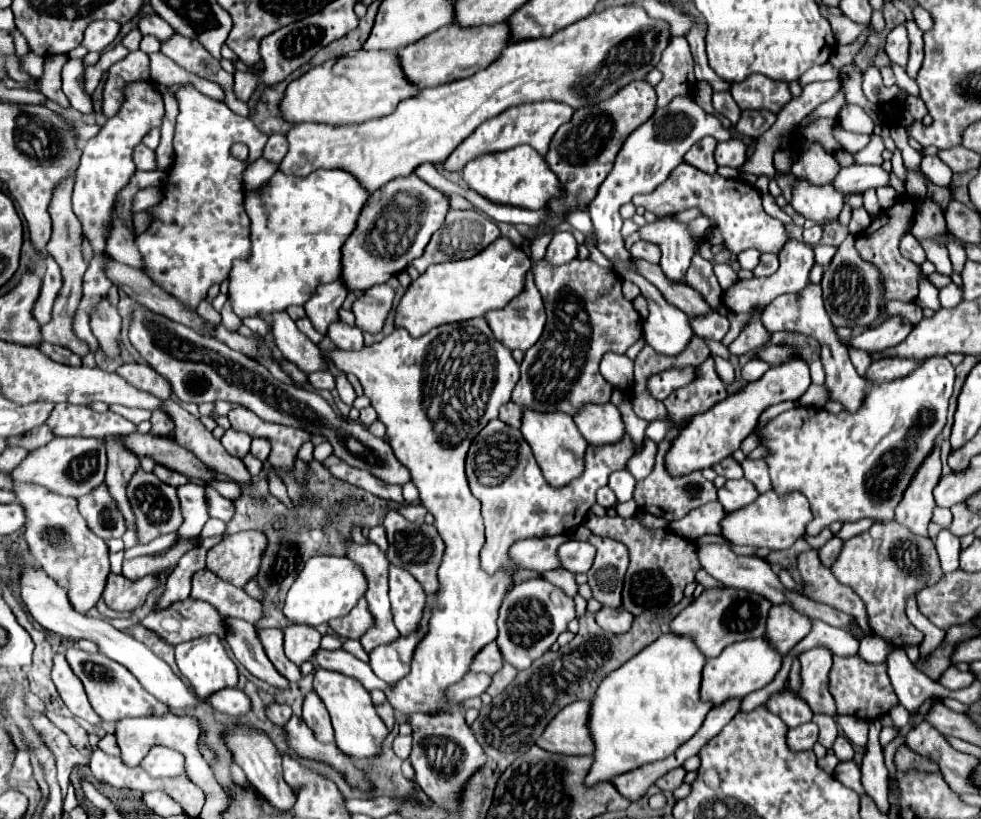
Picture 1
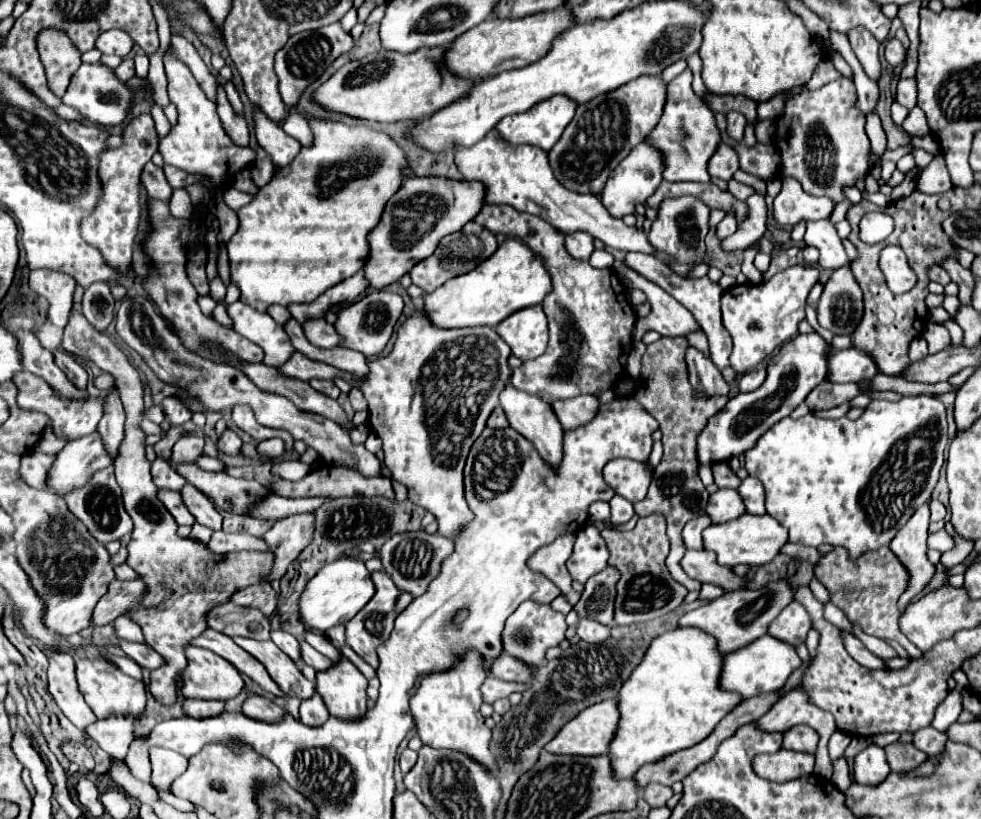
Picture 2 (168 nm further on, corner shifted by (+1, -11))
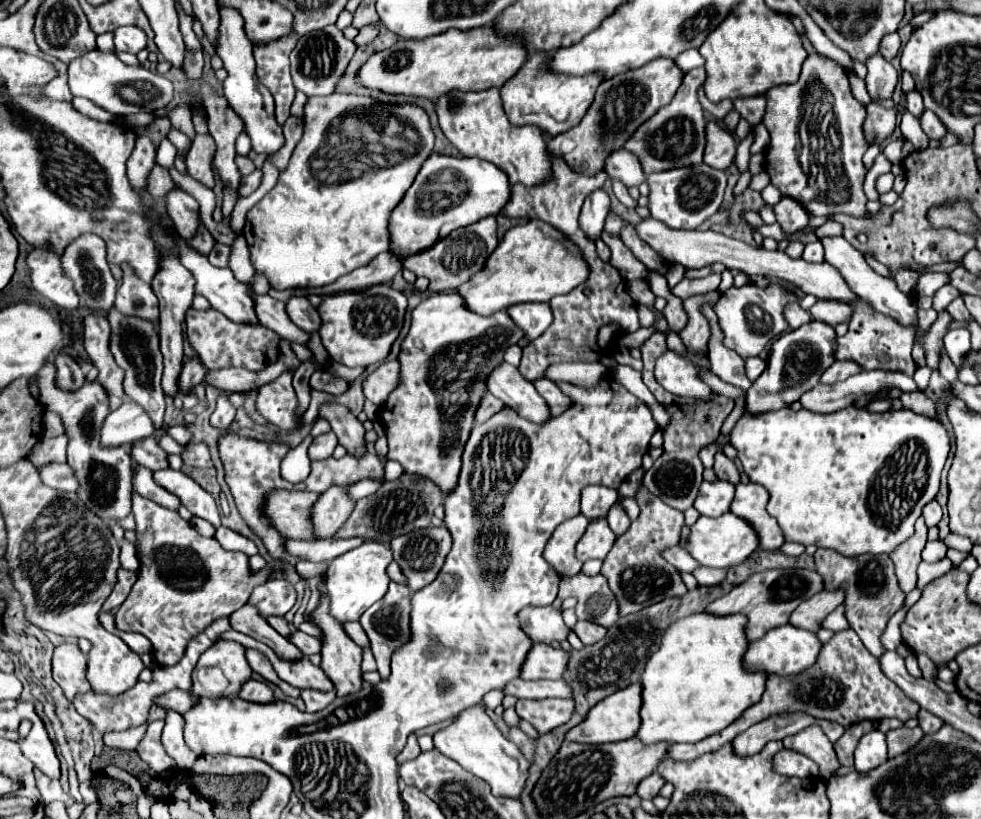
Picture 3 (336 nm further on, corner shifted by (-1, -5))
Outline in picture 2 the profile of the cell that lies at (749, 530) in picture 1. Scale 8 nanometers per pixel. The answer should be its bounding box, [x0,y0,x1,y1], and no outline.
[703,514,789,566]

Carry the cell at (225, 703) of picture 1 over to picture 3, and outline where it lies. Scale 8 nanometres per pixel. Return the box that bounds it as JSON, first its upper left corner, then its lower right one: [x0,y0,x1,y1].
[155,690,195,714]

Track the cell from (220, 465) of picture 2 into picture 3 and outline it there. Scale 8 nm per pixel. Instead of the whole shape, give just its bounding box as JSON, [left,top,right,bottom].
[159,434,183,454]

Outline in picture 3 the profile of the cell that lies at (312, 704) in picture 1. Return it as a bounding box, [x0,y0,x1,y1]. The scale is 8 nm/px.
[301,690,335,712]

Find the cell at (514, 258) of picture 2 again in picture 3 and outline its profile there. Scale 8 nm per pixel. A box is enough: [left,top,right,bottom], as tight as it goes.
[457,220,591,316]

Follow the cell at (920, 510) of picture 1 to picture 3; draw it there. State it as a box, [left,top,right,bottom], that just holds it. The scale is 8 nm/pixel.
[891,518,927,594]

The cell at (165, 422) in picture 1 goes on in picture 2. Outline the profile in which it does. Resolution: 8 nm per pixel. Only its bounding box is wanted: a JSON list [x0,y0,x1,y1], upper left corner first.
[161,398,191,426]

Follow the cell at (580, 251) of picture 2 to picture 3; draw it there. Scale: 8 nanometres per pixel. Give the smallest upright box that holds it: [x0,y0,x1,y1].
[579,188,611,240]

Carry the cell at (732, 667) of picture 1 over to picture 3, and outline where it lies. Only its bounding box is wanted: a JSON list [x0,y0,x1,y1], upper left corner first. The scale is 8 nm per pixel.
[745,624,823,676]

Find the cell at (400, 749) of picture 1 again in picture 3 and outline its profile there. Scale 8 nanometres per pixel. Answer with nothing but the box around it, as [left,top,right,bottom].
[397,734,421,764]

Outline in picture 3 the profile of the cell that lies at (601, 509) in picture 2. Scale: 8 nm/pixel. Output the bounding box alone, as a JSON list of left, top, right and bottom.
[581,486,619,518]

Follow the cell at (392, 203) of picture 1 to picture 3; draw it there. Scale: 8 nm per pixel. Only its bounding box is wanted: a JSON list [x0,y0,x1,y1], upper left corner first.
[391,154,511,258]

